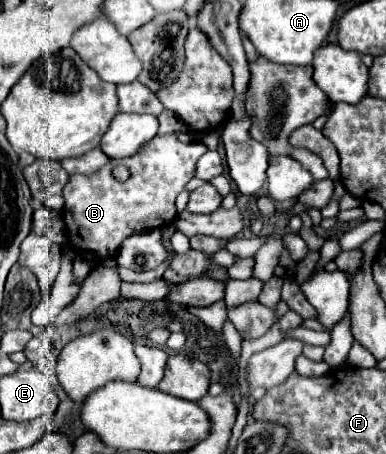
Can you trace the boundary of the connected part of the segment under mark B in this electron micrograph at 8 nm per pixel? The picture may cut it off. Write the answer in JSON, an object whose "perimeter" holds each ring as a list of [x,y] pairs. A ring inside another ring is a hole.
{"perimeter":[[[175,134],[155,136],[135,156],[123,160],[111,160],[101,172],[91,176],[75,174],[63,188],[65,206],[61,210],[69,230],[69,244],[77,252],[93,254],[97,260],[115,258],[121,242],[135,232],[163,228],[177,216],[175,198],[185,190],[187,182],[195,176],[197,160],[207,152],[201,142],[181,144]],[[121,164],[129,168],[131,178],[127,182],[113,178],[113,168]]]}

